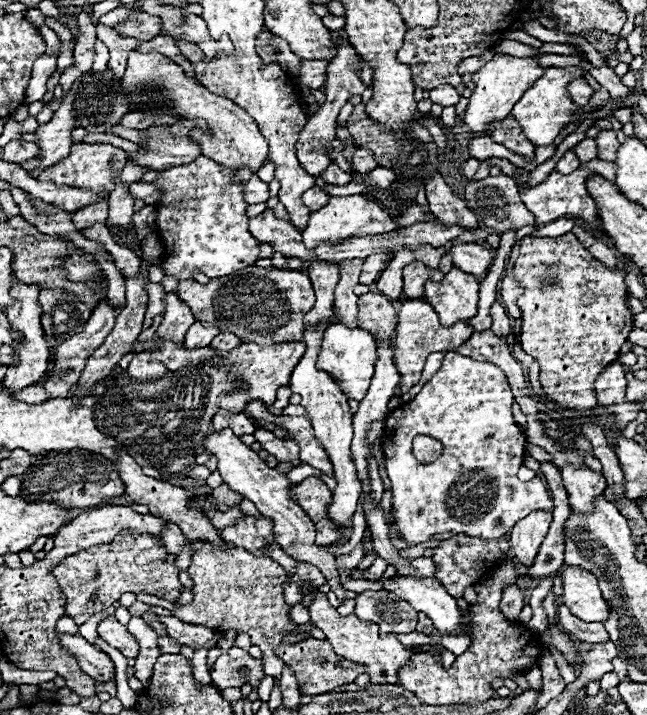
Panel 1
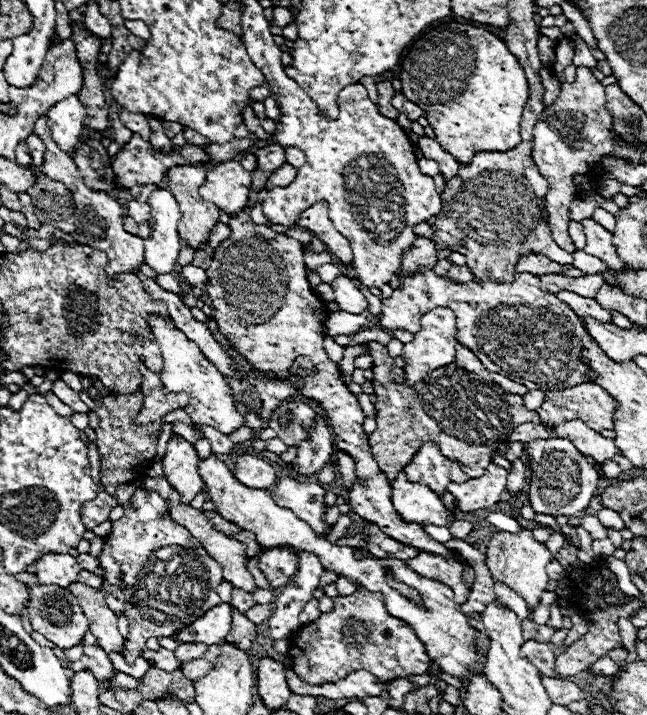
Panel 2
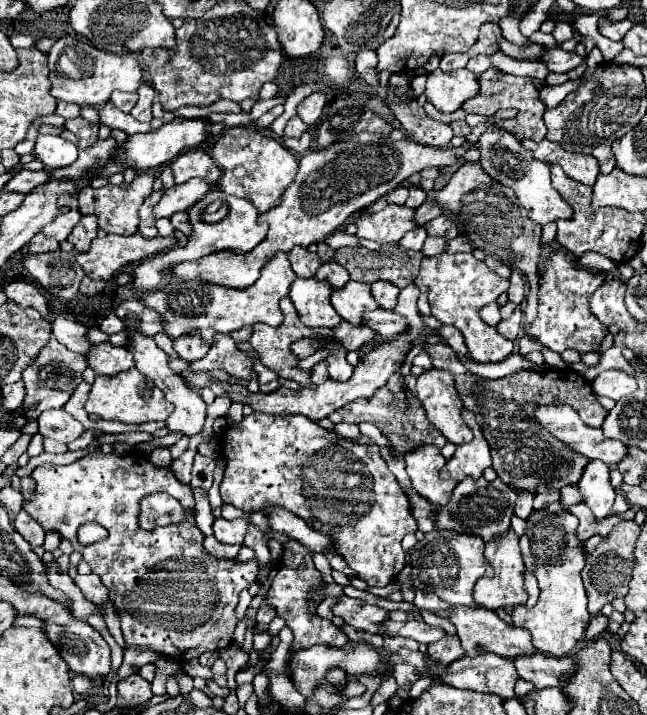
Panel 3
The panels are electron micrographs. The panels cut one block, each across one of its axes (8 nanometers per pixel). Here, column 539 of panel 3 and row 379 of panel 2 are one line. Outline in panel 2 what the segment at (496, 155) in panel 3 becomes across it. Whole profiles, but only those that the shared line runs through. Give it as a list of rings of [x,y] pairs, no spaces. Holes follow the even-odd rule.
[[[154,314],[154,316],[148,316],[146,322],[152,328],[154,338],[162,350],[162,360],[164,360],[164,368],[160,372],[162,384],[166,386],[166,390],[170,390],[174,394],[178,394],[178,392],[190,394],[190,404],[186,406],[186,412],[190,414],[192,422],[212,426],[212,428],[220,430],[222,434],[230,434],[232,430],[240,428],[244,418],[234,408],[234,402],[230,396],[232,392],[226,386],[224,376],[216,370],[216,366],[204,358],[198,344],[188,340],[186,334],[180,328],[176,328],[172,318],[164,318],[164,316]]]

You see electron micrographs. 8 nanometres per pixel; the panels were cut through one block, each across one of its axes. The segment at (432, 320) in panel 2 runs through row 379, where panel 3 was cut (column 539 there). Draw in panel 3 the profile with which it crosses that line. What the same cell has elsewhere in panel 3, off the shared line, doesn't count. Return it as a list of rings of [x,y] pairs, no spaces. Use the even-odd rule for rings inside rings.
[[[550,404],[550,406],[538,406],[534,410],[534,418],[538,418],[540,426],[544,430],[548,430],[550,434],[554,434],[554,438],[558,438],[562,444],[566,444],[568,448],[572,448],[574,452],[586,456],[586,458],[598,458],[606,464],[618,464],[624,454],[626,454],[626,446],[618,440],[610,440],[602,434],[600,428],[592,428],[592,426],[586,426],[578,412],[572,408],[572,406],[564,406],[564,404]]]

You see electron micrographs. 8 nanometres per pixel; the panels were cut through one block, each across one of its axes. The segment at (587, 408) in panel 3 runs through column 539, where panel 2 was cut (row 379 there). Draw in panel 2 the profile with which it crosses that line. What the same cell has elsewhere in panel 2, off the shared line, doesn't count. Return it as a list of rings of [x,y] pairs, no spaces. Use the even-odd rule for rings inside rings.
[[[368,342],[368,348],[368,354],[372,356],[374,392],[376,396],[390,398],[376,402],[375,420],[378,426],[368,442],[378,468],[386,474],[386,478],[390,478],[390,484],[412,460],[414,452],[418,452],[418,448],[426,442],[438,442],[442,454],[458,462],[470,478],[482,476],[496,446],[506,442],[516,426],[526,422],[540,424],[540,416],[524,406],[522,396],[504,392],[496,382],[486,382],[456,362],[442,366],[442,370],[434,370],[430,378],[424,378],[414,386],[406,386],[406,372],[394,364],[386,346]],[[430,410],[436,410],[436,420],[428,414]]]

